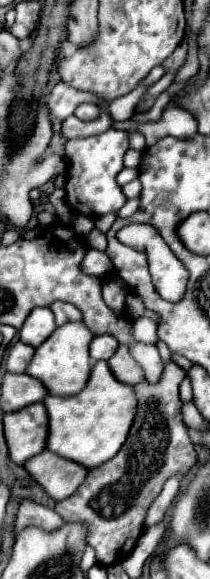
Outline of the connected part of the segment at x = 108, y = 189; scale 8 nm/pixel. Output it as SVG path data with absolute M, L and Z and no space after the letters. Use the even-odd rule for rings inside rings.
M109 129L95 137L85 139L71 139L65 145L65 155L69 161L67 165L67 201L71 209L81 211L85 215L105 215L109 211L119 211L121 205L127 201L121 187L117 185L115 177L123 169L123 155L129 149L129 139L125 131Z

